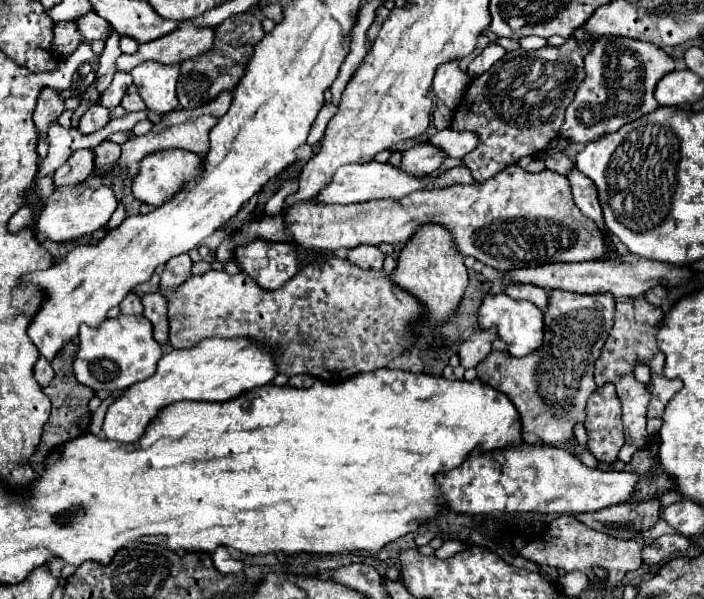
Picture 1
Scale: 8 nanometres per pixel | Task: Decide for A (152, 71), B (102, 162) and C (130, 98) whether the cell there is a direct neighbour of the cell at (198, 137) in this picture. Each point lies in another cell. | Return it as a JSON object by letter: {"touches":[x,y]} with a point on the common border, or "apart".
{"A":{"touches":[170,110]},"B":{"touches":[120,154]},"C":"apart"}

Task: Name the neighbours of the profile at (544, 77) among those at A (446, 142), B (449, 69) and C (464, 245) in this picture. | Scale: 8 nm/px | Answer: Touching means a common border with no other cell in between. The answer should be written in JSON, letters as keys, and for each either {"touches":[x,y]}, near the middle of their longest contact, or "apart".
{"A":{"touches":[468,130]},"B":{"touches":[464,95]},"C":{"touches":[495,174]}}

